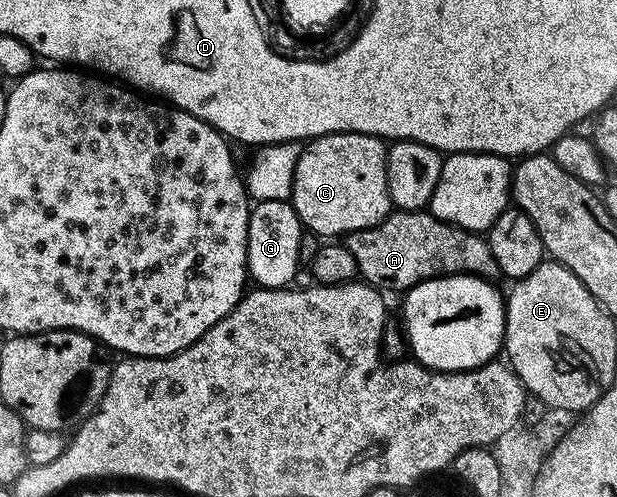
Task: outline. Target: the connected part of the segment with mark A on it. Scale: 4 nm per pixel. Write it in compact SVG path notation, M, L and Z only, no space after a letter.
M428 210L390 211L375 226L348 233L343 243L355 258L360 279L378 290L390 288L404 294L417 284L439 276L480 276L490 282L501 276L499 262L495 262L495 254L491 254L484 235L448 224L446 220L436 220Z

